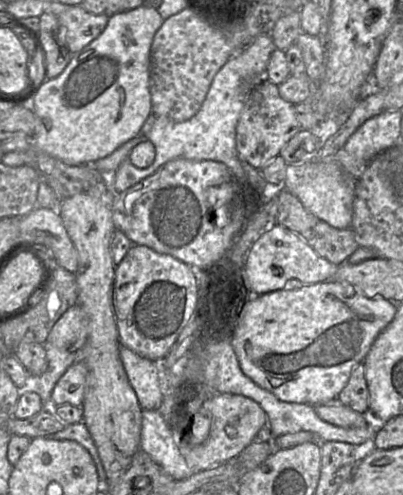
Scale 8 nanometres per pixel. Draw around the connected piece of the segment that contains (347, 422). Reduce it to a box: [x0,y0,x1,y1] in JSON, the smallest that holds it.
[315,398,368,428]

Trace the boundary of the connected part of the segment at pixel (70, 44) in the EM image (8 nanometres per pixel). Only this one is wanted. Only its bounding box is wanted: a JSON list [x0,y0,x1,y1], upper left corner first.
[57,5,109,54]

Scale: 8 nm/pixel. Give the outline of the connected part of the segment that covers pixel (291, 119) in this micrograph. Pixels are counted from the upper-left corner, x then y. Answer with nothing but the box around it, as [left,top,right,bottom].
[236,80,302,169]

